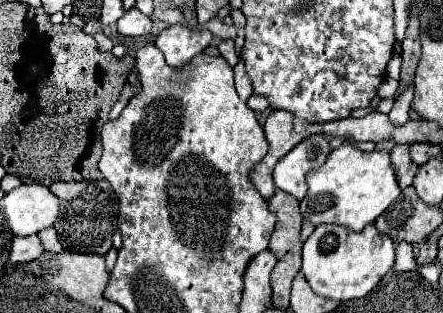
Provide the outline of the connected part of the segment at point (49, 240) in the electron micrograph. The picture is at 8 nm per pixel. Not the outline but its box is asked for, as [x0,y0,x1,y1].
[38,227,62,253]

